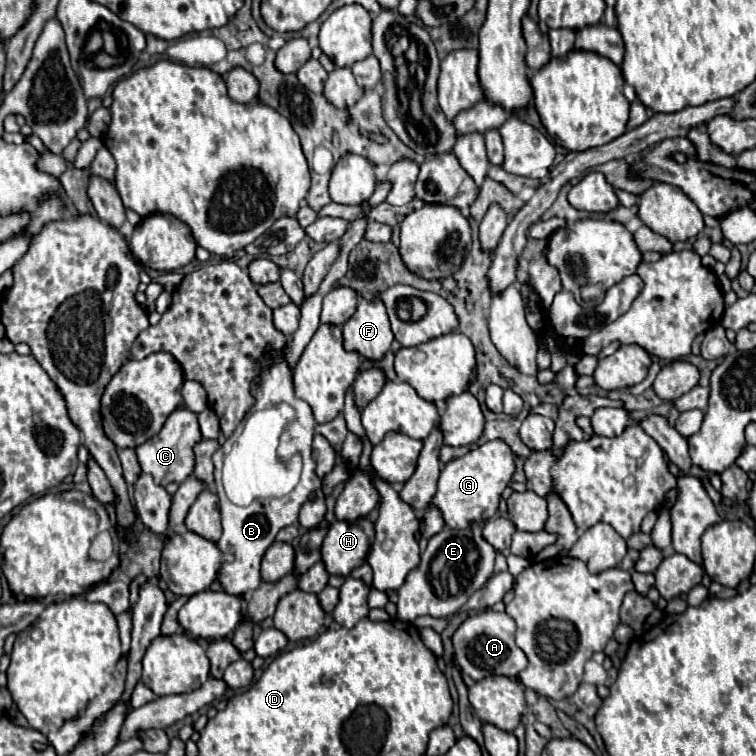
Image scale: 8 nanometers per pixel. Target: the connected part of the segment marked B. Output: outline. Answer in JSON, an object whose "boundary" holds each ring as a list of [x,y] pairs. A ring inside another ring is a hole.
{"boundary":[[[241,425],[235,429],[235,433],[215,451],[213,455],[213,463],[215,463],[215,485],[217,485],[217,495],[219,495],[219,507],[221,507],[221,523],[223,523],[223,535],[221,539],[217,541],[217,547],[223,551],[225,555],[225,561],[221,565],[221,573],[219,573],[219,581],[223,585],[223,589],[231,595],[245,595],[247,591],[255,591],[259,585],[261,585],[261,575],[259,575],[259,565],[261,565],[261,559],[263,559],[263,553],[267,551],[267,547],[275,541],[275,535],[279,533],[279,529],[287,527],[287,525],[293,525],[297,521],[297,515],[299,515],[299,509],[301,505],[305,503],[305,497],[309,497],[309,493],[317,491],[319,489],[319,483],[321,479],[315,475],[313,469],[303,469],[301,471],[301,481],[299,485],[285,497],[281,499],[273,499],[273,505],[263,505],[259,503],[257,509],[253,511],[247,511],[245,507],[237,507],[233,505],[227,497],[225,497],[225,491],[223,491],[223,485],[221,485],[221,465],[223,465],[223,459],[227,455],[227,451],[233,447],[233,443],[237,441],[237,435],[241,433]]]}

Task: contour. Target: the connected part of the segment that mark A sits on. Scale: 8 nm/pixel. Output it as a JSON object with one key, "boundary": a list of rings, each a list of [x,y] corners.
{"boundary":[[[485,609],[479,615],[465,619],[453,635],[453,647],[455,663],[465,675],[469,675],[475,681],[489,675],[515,677],[519,671],[527,667],[525,653],[515,645],[515,621],[507,613]]]}

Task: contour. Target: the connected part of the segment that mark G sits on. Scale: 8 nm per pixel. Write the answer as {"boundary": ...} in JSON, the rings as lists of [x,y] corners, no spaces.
{"boundary":[[[501,439],[487,441],[485,445],[471,449],[467,455],[453,459],[445,465],[439,477],[439,487],[433,497],[433,505],[441,511],[445,523],[453,529],[463,529],[473,523],[485,523],[497,515],[503,489],[511,483],[515,473],[515,453]]]}

